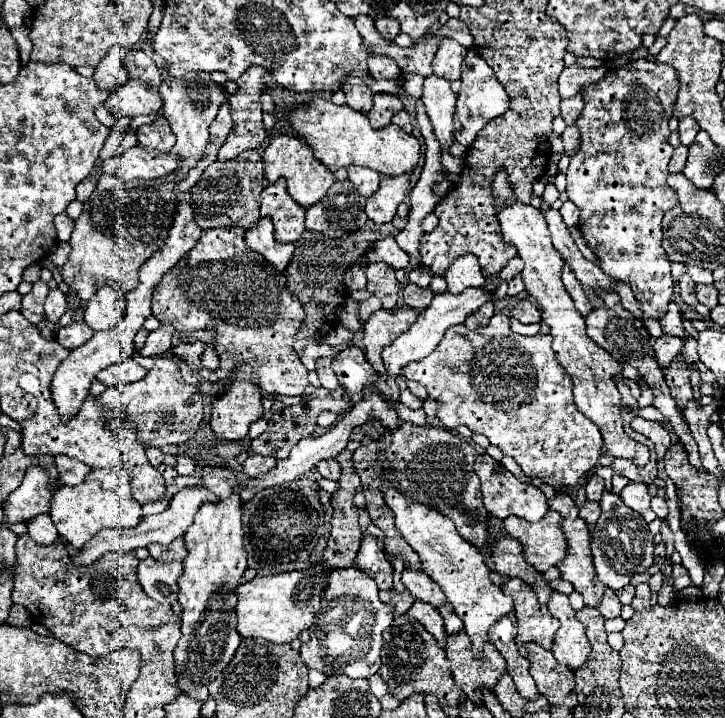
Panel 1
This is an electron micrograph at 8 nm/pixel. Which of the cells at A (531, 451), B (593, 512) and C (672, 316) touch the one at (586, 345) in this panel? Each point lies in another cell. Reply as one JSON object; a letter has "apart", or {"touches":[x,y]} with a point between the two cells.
{"A":{"touches":[573,394]},"B":"apart","C":"apart"}

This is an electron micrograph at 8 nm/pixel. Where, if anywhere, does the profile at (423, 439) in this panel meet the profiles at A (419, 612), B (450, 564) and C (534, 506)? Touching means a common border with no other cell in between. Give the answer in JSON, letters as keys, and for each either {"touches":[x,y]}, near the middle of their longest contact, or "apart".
{"A":"apart","B":{"touches":[434,509]},"C":{"touches":[480,484]}}

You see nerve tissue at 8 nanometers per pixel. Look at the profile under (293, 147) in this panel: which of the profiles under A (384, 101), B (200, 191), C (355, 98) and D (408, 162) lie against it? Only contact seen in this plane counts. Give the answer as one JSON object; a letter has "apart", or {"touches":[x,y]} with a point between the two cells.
{"A":"apart","B":{"touches":[263,165]},"C":"apart","D":{"touches":[314,154]}}

